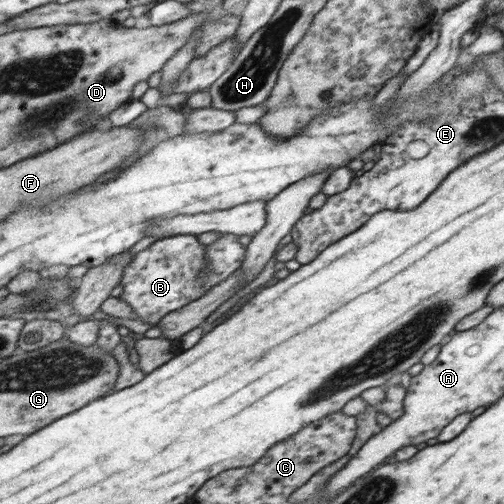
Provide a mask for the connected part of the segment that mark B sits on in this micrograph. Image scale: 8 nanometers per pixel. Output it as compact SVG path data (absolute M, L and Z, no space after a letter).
M175 235L155 241L146 249L134 255L133 262L125 269L122 285L124 293L121 300L127 302L136 313L136 318L149 324L159 324L160 320L170 312L179 310L191 304L196 298L200 299L211 288L204 286L204 272L208 271L208 247L197 240L197 235Z

